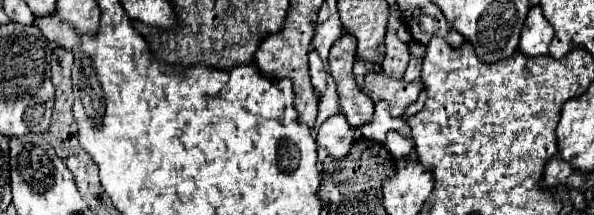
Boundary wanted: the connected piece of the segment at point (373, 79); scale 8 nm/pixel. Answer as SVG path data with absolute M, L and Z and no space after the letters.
M385 71L367 73L363 85L363 91L367 95L371 95L373 99L385 99L391 105L391 115L401 115L411 103L417 101L423 89L425 85L421 81L407 83L403 79L393 79L385 75Z

